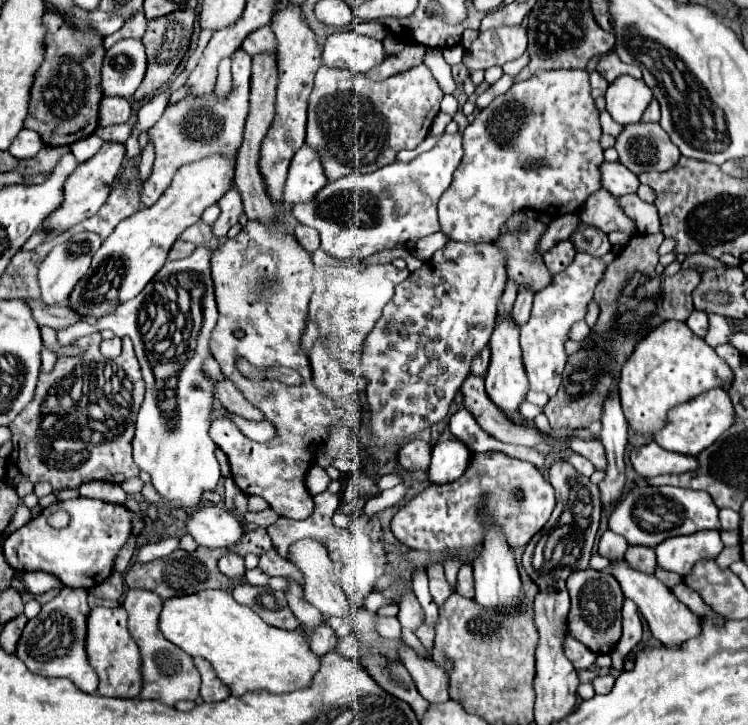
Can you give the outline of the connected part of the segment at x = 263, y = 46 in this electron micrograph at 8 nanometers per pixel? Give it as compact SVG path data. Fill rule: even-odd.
M262 26L258 30L254 30L252 34L246 36L246 40L242 42L242 48L250 54L256 56L260 52L274 52L276 50L276 38L270 26Z

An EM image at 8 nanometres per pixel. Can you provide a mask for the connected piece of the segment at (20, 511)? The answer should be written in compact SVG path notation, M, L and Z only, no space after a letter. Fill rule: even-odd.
M18 504L18 508L16 508L16 512L14 512L14 516L12 516L10 524L8 524L8 528L4 530L4 534L18 530L18 528L24 526L30 518L32 518L32 510L30 510L26 504Z

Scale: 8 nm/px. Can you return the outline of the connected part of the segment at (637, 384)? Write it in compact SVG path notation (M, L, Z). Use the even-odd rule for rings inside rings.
M668 320L652 330L652 334L636 346L632 358L624 364L620 378L622 410L630 428L654 440L656 432L660 432L666 424L668 410L704 394L704 390L722 388L732 382L732 370L716 356L714 348L708 348L708 344L686 326L686 322Z

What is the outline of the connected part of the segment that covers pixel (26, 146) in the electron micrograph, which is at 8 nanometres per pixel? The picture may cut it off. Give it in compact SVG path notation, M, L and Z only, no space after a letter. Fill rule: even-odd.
M20 130L18 132L18 138L12 142L12 146L8 148L8 152L14 156L14 158L34 158L40 150L44 148L44 144L40 142L40 136L34 132L34 130Z

